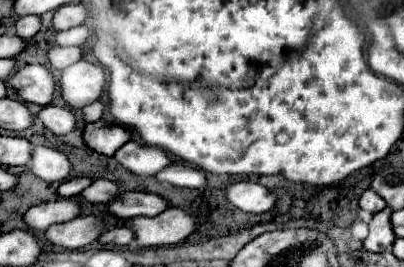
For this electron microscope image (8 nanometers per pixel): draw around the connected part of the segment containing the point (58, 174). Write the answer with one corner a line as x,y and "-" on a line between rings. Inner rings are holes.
46,146
34,148
32,160
28,166
38,178
46,182
62,182
70,174
70,160
62,152

